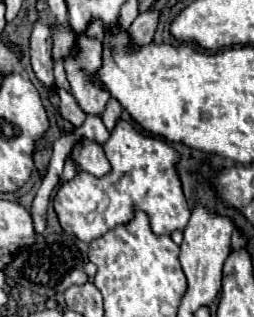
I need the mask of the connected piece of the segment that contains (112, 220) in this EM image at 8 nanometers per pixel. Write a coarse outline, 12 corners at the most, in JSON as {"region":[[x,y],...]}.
{"region":[[121,119],[109,175],[77,171],[53,207],[91,243],[147,213],[155,235],[191,211],[165,139]]}

